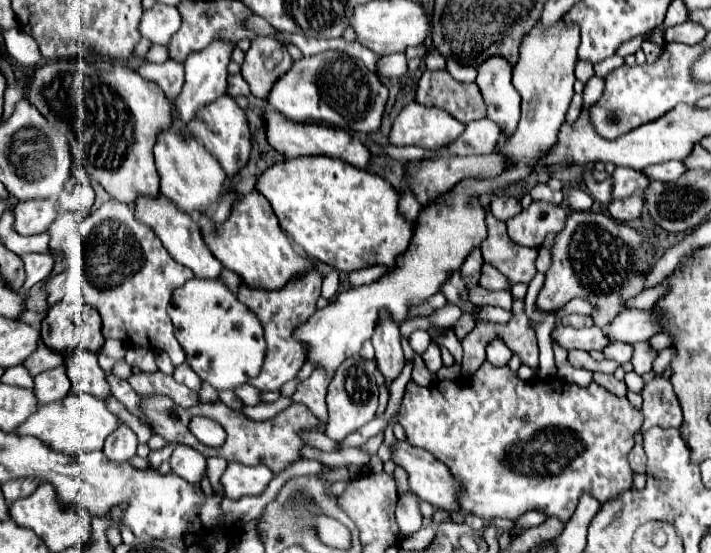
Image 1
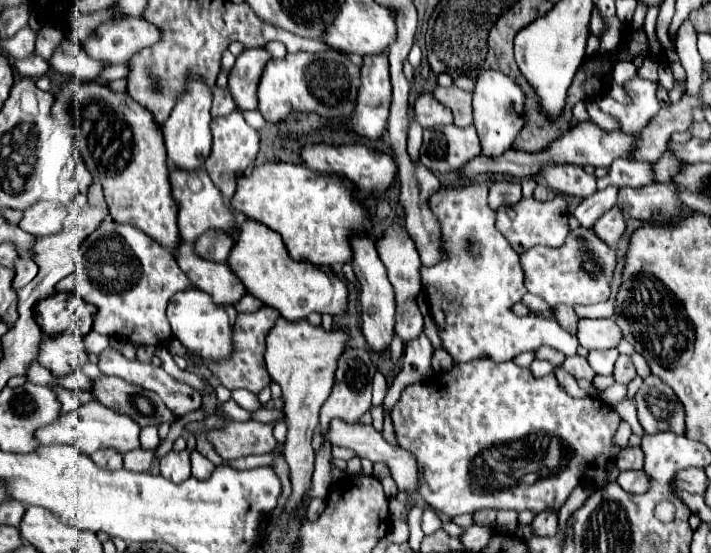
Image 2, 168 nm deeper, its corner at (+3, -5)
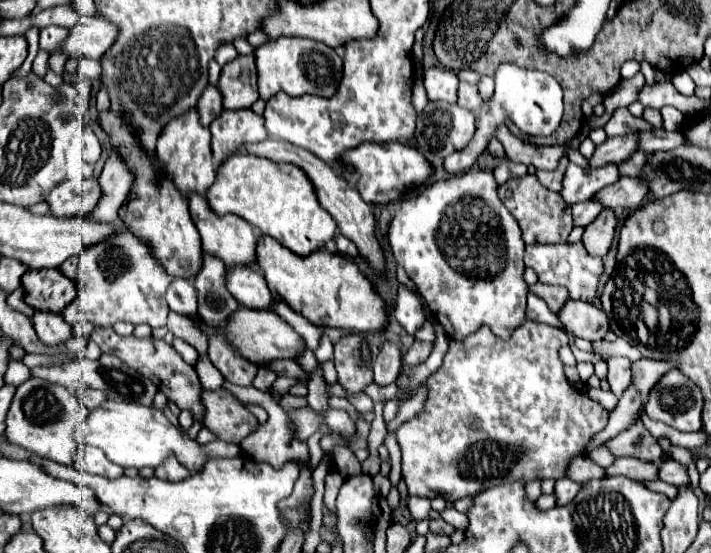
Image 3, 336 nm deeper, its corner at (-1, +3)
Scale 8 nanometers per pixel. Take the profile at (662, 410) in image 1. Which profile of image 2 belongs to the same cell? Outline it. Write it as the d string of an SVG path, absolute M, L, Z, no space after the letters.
M656 375L644 379L640 391L634 397L638 409L638 421L646 433L674 431L684 435L684 409L674 391L662 383Z

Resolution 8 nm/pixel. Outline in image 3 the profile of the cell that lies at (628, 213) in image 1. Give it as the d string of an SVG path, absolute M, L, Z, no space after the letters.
M604 209L586 229L582 235L582 243L590 255L604 257L610 249L612 237L614 237L614 227L616 227L616 215L614 211Z

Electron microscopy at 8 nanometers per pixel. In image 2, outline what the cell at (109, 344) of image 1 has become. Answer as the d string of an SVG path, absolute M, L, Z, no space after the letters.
M92 331L92 333L88 333L88 335L84 337L84 345L86 345L86 351L88 351L88 353L100 355L100 351L110 349L110 339L104 337L104 335L100 335L100 333L96 333L96 331Z

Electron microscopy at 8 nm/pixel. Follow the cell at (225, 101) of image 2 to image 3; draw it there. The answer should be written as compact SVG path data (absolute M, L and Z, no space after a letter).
M208 85L204 89L204 95L198 99L196 103L196 111L200 115L200 123L204 127L208 127L220 113L222 113L222 99L220 99L220 91L218 87Z

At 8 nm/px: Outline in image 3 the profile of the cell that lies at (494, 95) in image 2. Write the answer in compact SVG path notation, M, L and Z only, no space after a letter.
M500 65L496 71L496 91L494 97L480 107L476 113L476 135L464 147L462 151L452 153L444 159L444 169L448 175L458 175L474 165L474 161L482 155L482 151L488 147L488 141L494 137L494 131L498 125L502 125L506 119L514 121L514 125L528 133L528 135L552 135L554 129L562 121L562 87L558 81L544 73L544 71L532 71L522 69L516 65Z

